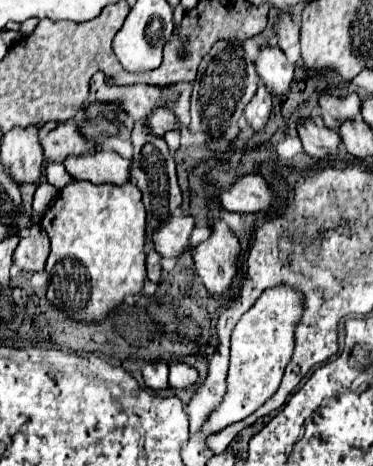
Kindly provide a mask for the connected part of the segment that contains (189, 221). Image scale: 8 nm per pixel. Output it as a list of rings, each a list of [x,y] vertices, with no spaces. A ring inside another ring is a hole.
[[[191,216],[169,218],[161,228],[157,228],[151,234],[155,250],[167,258],[179,256],[189,244],[189,234],[193,230],[193,224],[195,224],[195,220]]]

